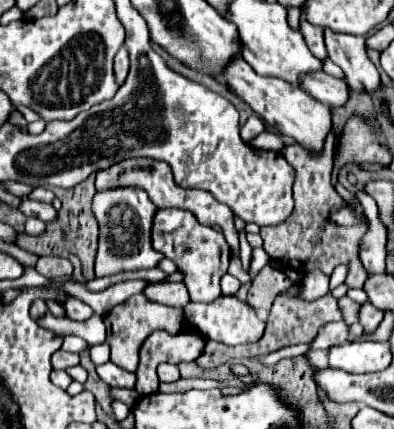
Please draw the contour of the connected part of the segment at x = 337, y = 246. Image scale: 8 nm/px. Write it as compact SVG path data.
M334 128L330 130L322 154L308 154L304 146L292 144L282 150L284 158L296 172L294 180L294 212L292 216L280 224L280 226L266 226L260 230L260 236L264 240L264 250L268 256L274 260L282 262L282 266L288 268L300 268L302 272L310 270L322 270L324 274L332 274L332 270L338 264L348 264L350 272L346 278L348 286L362 286L366 280L366 270L360 264L358 258L358 242L364 236L366 228L356 226L356 228L344 228L336 226L328 220L328 212L332 206L344 204L344 200L336 194L336 190L330 184L330 174L332 174L332 148L334 148Z

